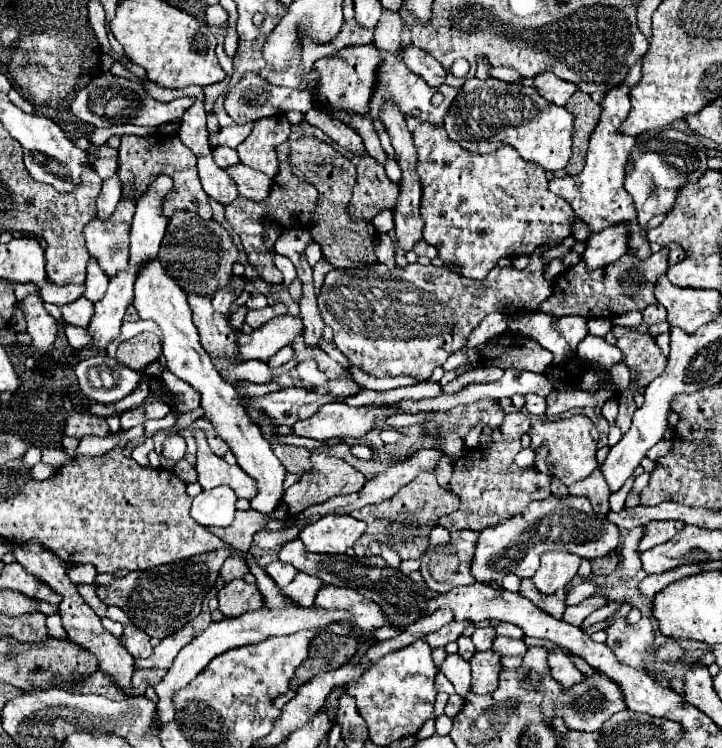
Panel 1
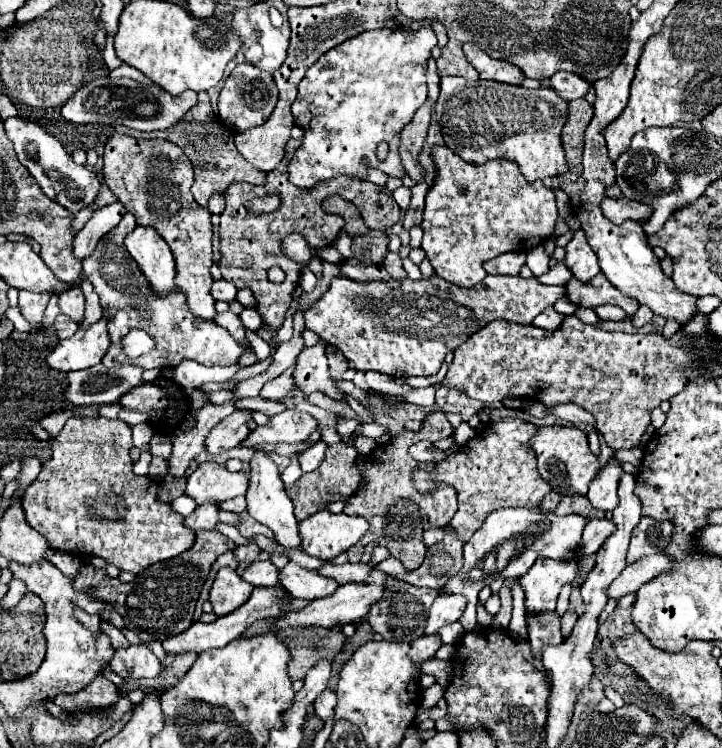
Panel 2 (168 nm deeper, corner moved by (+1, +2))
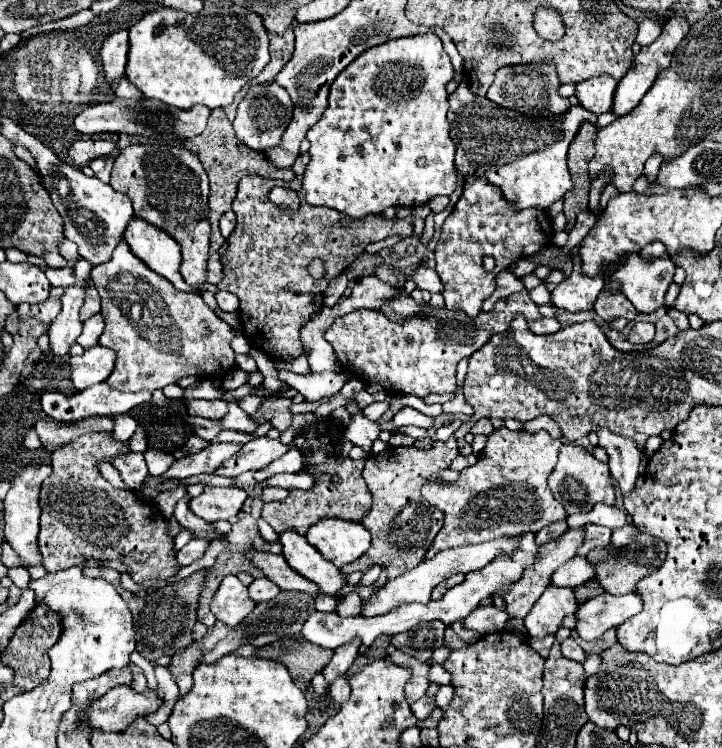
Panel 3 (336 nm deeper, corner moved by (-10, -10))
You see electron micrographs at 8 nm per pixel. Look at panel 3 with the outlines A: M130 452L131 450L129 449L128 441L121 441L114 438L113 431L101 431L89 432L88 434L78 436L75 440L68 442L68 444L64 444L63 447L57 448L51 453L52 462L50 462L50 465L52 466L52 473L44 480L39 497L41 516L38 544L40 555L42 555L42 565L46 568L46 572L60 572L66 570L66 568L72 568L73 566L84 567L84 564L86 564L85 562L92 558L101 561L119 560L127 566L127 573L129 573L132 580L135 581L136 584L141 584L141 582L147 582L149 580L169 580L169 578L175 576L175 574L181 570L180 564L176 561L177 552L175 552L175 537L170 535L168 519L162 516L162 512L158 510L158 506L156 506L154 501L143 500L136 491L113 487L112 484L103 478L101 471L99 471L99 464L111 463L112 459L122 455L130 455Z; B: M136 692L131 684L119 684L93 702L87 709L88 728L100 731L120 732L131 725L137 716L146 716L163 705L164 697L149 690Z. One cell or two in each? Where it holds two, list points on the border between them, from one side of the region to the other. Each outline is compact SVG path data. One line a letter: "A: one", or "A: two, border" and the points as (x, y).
A: one
B: one

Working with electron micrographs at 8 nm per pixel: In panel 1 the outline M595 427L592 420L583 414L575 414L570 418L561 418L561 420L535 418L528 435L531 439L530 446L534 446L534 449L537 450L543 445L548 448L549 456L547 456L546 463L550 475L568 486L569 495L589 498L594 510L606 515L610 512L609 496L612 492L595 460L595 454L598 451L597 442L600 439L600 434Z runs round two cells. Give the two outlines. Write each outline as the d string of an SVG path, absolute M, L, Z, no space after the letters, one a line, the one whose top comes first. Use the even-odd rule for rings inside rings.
M575 414L570 418L535 418L528 435L531 439L530 446L538 449L546 446L549 450L547 456L547 465L552 477L561 480L562 484L571 486L571 484L587 478L594 470L598 469L598 462L595 460L595 454L598 451L597 442L600 434L595 428L595 424L583 414Z
M601 469L594 470L587 478L577 481L568 487L569 495L589 498L594 510L600 514L608 514L609 496L612 492L605 481Z

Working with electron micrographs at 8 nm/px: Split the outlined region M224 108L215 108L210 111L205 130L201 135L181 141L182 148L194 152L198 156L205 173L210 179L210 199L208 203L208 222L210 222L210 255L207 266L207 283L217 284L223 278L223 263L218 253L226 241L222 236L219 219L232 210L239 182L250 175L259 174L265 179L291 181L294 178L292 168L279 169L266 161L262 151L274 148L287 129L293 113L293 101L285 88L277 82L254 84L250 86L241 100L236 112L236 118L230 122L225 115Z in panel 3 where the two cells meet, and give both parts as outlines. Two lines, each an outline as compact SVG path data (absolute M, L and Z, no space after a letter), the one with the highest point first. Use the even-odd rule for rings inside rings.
M277 82L254 84L250 86L241 100L236 112L236 118L232 122L233 129L238 140L258 152L274 148L280 144L280 140L287 129L293 113L293 101L285 88Z
M215 108L210 111L209 119L205 130L201 135L194 138L188 138L181 141L182 148L194 152L198 156L205 173L208 174L210 179L210 199L208 203L208 222L210 222L210 255L207 266L207 283L217 284L223 278L223 263L220 260L218 253L223 243L226 241L222 236L219 226L219 219L232 210L233 201L235 199L239 182L245 177L250 175L259 174L260 177L265 179L278 179L291 181L294 178L292 168L279 169L266 161L266 156L262 152L253 150L238 140L232 126L232 122L227 119L224 108Z

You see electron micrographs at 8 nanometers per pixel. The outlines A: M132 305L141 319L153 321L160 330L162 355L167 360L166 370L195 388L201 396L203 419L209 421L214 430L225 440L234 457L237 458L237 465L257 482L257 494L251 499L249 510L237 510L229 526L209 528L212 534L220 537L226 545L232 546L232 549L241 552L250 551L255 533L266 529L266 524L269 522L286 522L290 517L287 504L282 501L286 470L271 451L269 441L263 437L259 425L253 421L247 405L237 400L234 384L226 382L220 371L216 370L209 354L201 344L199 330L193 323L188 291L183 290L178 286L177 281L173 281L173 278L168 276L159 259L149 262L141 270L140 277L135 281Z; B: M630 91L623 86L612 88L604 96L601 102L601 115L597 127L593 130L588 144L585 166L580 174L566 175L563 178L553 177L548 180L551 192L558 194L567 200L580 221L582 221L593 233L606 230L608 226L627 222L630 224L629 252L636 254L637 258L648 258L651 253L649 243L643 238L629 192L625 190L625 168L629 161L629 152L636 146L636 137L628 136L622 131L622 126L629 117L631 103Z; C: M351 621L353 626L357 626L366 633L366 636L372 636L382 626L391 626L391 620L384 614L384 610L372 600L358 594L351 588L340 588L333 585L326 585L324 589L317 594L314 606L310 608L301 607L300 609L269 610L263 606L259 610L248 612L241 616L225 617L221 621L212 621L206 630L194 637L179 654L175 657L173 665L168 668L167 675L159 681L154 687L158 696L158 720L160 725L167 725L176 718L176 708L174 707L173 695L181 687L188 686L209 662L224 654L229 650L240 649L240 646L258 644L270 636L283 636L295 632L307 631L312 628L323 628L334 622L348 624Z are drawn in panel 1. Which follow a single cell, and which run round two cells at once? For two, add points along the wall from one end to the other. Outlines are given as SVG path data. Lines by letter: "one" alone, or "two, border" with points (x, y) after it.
A: two, border (281, 500), (268, 512), (261, 512), (252, 507), (250, 508)
B: one
C: two, border (314, 605), (326, 609), (343, 609), (348, 614), (350, 620)

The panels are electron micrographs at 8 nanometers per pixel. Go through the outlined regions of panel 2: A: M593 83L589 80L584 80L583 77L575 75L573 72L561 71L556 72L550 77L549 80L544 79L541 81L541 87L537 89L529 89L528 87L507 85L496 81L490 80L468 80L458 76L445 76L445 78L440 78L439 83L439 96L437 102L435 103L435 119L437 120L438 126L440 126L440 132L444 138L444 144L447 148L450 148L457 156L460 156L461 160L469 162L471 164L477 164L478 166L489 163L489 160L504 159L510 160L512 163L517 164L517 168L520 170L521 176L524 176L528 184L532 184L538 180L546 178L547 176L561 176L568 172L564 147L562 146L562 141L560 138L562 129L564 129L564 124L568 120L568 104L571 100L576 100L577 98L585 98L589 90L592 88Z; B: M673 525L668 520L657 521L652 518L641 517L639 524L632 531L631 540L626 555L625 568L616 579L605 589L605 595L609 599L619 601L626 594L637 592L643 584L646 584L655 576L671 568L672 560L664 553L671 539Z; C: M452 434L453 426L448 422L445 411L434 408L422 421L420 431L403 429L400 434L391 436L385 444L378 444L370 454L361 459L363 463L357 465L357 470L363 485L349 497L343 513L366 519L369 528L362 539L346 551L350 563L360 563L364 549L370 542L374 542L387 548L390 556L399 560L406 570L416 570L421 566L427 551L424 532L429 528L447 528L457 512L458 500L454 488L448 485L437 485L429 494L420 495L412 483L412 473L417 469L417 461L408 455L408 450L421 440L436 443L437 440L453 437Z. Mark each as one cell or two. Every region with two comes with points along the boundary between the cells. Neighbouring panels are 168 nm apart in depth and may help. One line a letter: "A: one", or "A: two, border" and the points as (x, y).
A: two, border (548, 80), (549, 85), (568, 102)
B: two, border (663, 551), (646, 555), (626, 566)
C: one

